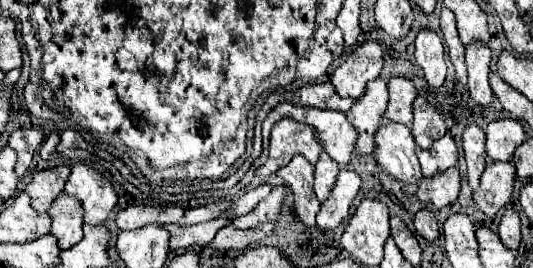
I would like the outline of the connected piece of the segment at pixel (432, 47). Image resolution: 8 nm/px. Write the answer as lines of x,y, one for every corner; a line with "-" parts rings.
420,30
416,36
416,62
424,70
424,78
432,88
442,86
446,78
446,62
444,62
444,46
442,38
434,30

